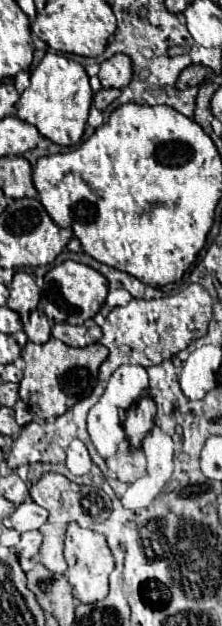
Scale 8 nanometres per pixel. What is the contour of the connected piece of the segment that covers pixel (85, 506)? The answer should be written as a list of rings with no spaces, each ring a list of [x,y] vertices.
[[[59,473],[43,475],[31,487],[31,497],[37,505],[41,505],[49,511],[49,519],[39,529],[43,535],[43,545],[39,551],[39,563],[43,563],[51,573],[65,573],[67,561],[63,559],[63,537],[65,537],[67,523],[75,521],[75,523],[79,523],[79,527],[93,527],[93,525],[105,521],[111,515],[111,499],[107,497],[107,493],[103,489],[71,483],[67,477],[63,477]]]

